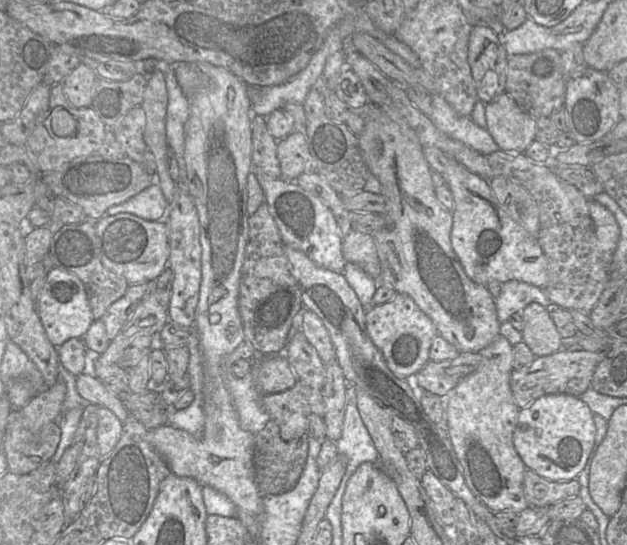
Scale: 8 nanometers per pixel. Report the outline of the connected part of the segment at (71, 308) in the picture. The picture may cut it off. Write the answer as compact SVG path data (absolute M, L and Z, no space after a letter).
M53 267L48 272L37 298L36 309L48 340L56 348L70 338L83 339L94 321L86 290L81 280L57 267Z

